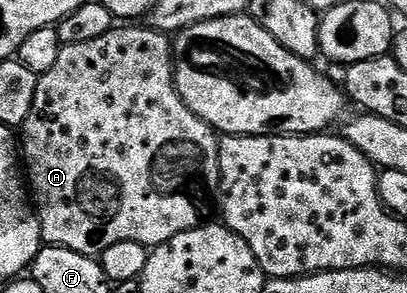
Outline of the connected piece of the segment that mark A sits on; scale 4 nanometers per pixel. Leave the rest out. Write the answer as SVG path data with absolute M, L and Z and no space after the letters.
M123 24L118 28L112 28L109 32L105 32L105 36L97 36L97 40L88 40L85 44L73 44L72 46L63 46L54 62L53 68L49 68L49 72L39 75L39 83L37 84L37 93L33 95L33 108L29 108L29 116L24 120L21 133L21 162L25 167L25 178L29 183L30 193L33 195L33 205L39 215L39 223L43 229L43 241L48 246L64 246L78 254L90 254L98 256L105 252L105 248L109 248L113 244L121 244L121 240L133 240L139 242L145 247L154 248L160 246L163 242L167 242L173 236L177 236L181 232L189 232L195 230L208 221L207 218L217 210L217 195L219 192L219 140L220 135L205 120L201 120L201 116L197 116L185 104L185 100L181 100L181 96L175 87L175 60L173 57L173 42L168 35L161 30L153 30L147 24Z

